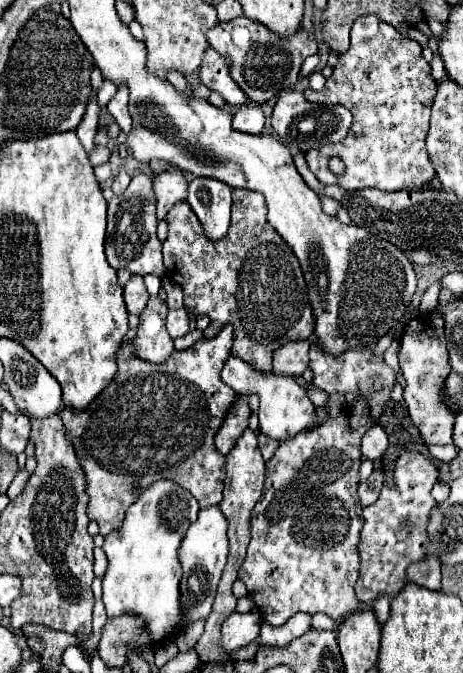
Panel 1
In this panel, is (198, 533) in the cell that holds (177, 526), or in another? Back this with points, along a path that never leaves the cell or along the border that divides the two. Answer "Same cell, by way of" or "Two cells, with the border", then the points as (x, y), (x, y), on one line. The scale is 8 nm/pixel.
Two cells, with the border (183, 611), (180, 603), (180, 581), (183, 571), (178, 553), (185, 534), (188, 532), (190, 525), (196, 522), (198, 511), (201, 508)

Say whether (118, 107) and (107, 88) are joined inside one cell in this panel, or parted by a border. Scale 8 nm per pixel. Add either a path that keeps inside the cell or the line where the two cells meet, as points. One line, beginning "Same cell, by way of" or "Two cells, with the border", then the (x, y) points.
Two cells, with the border (107, 107), (108, 103), (112, 100), (112, 97), (114, 97), (114, 95), (116, 94), (118, 87)

